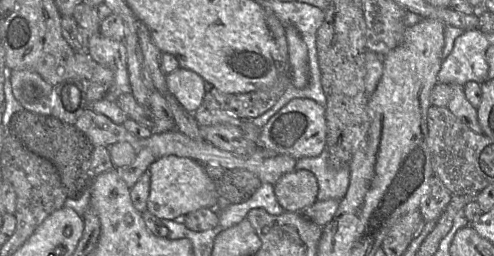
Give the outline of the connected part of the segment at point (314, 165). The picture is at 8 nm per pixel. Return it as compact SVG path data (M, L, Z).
M326 149L317 157L298 159L295 169L309 171L315 176L318 183L317 201L341 200L347 193L350 165L332 167Z

